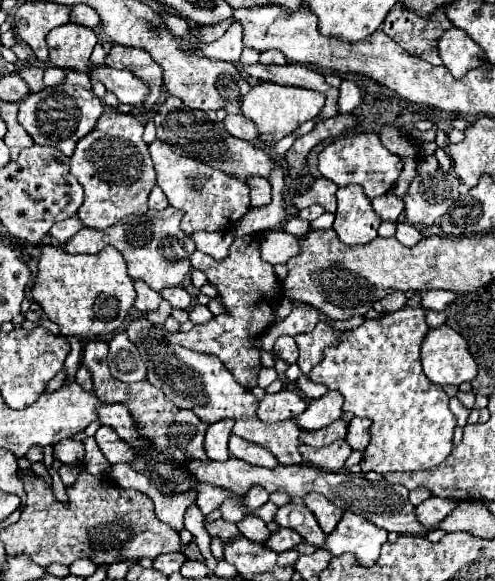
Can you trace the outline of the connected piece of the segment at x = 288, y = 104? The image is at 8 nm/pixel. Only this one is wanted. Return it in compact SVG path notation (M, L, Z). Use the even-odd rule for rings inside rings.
M260 81L242 99L242 113L256 123L258 137L264 143L276 143L282 137L290 135L304 121L314 119L320 113L320 109L324 107L324 101L326 101L326 97L320 91L314 91L314 89L294 87L294 85L278 85L278 83L270 83L270 81Z

